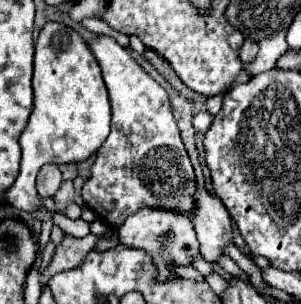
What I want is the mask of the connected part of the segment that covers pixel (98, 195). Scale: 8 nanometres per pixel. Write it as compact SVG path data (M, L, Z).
M98 36L90 50L102 68L112 106L112 132L98 148L90 168L90 178L82 186L84 204L100 222L118 228L130 214L150 206L154 210L174 210L194 216L196 176L174 122L166 90L150 78L142 66L110 36Z

